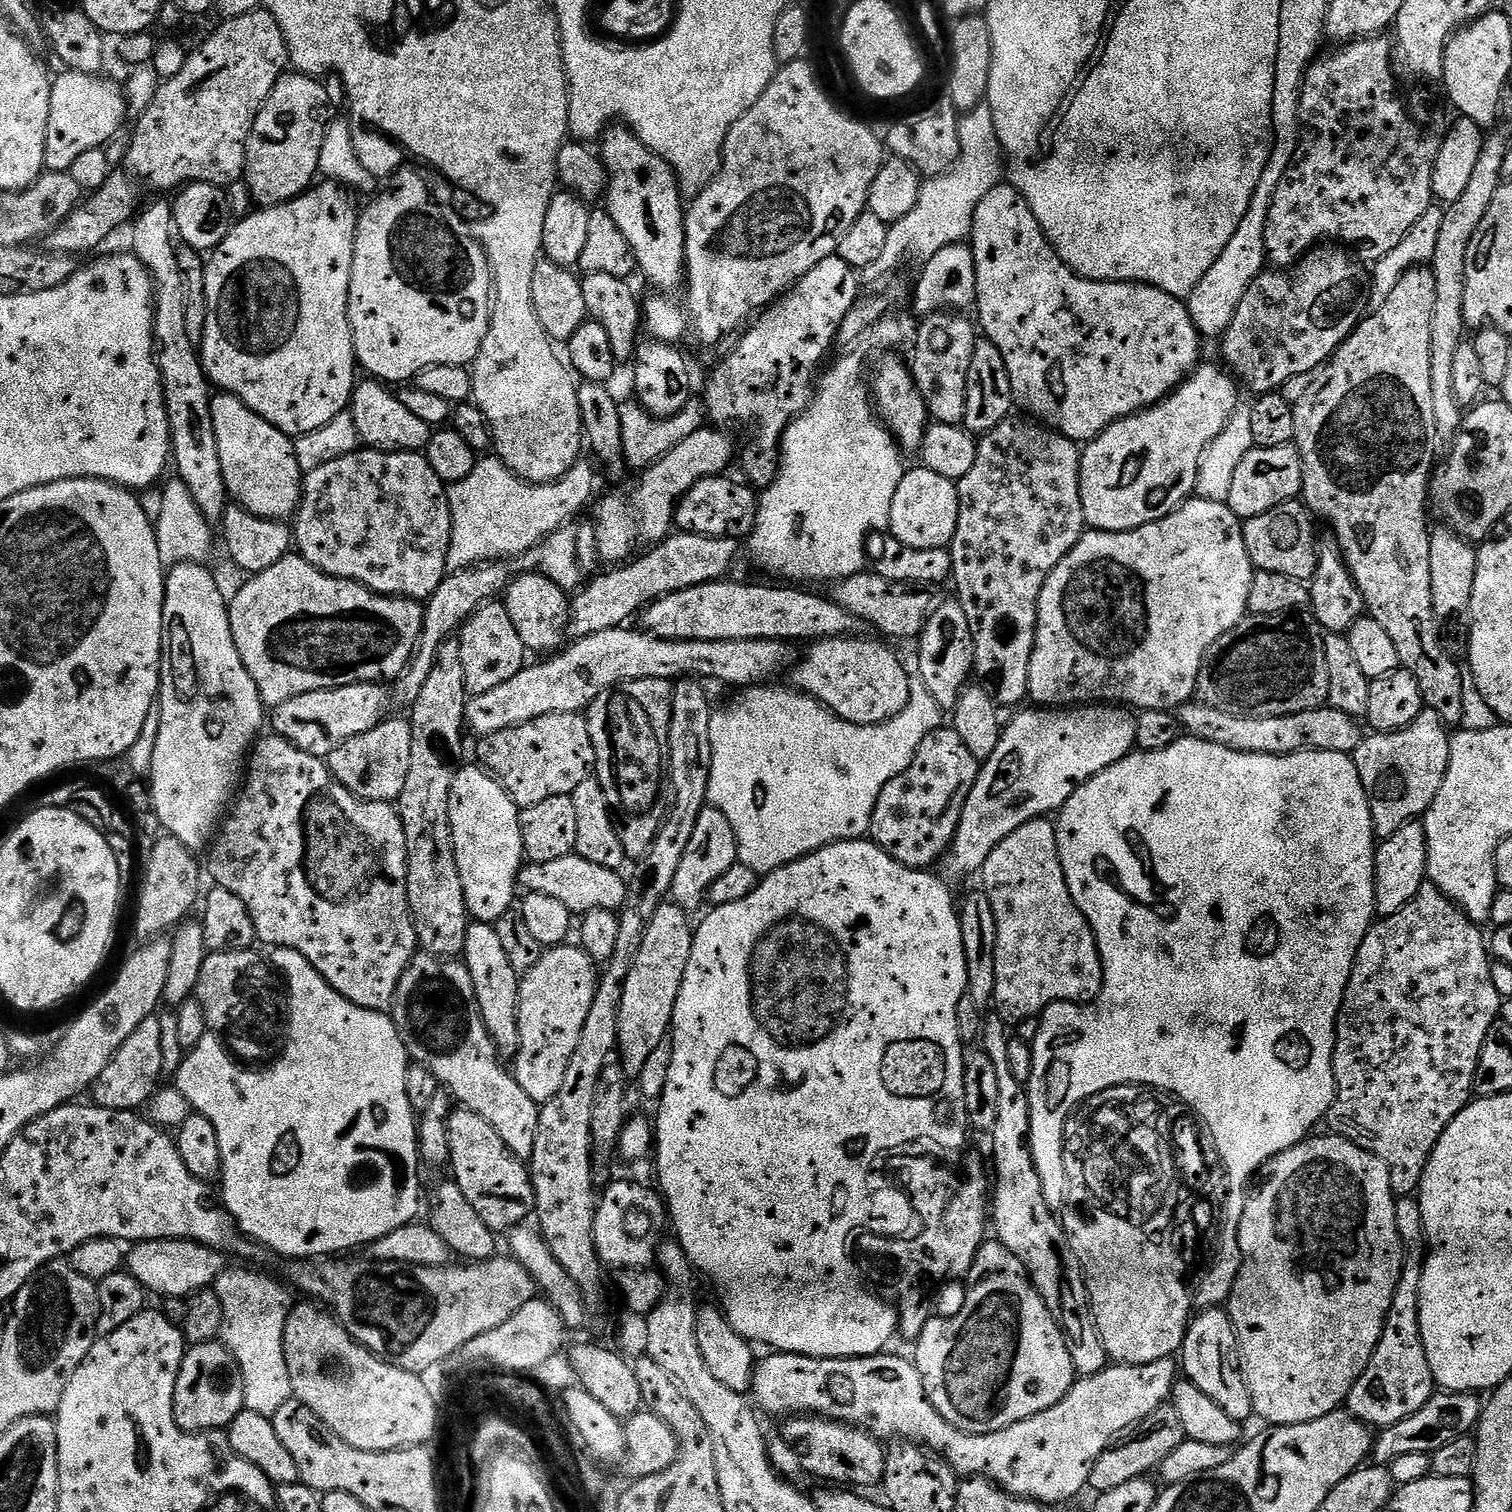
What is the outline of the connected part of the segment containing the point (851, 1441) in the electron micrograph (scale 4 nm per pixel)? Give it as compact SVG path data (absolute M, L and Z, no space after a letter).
M796 1414L781 1424L784 1425L780 1428L780 1436L792 1447L801 1470L817 1476L820 1482L847 1486L852 1490L868 1490L864 1488L872 1488L875 1484L877 1487L883 1481L886 1448L872 1433L857 1428L855 1424L815 1414Z

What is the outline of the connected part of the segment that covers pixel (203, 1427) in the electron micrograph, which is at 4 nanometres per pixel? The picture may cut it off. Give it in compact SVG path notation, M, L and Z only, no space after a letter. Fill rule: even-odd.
M224 1343L193 1344L184 1353L184 1364L176 1379L174 1418L184 1432L220 1430L242 1411L243 1375L234 1354Z

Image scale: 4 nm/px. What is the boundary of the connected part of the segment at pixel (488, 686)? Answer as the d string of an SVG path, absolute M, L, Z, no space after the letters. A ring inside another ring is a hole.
M489 602L476 609L459 629L458 639L462 650L464 687L472 696L502 686L502 682L508 682L525 667L524 643L518 630L514 630L514 622L510 622L510 614L503 603Z

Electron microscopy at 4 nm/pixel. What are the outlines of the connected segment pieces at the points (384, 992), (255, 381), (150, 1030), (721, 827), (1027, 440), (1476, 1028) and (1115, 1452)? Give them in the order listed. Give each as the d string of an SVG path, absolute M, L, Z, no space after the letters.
M268 734L257 739L246 760L246 775L242 787L231 805L230 811L223 817L218 831L211 841L206 872L213 876L215 883L221 888L230 890L230 894L238 894L242 902L246 902L246 910L250 910L250 918L254 922L256 939L262 945L272 948L293 948L302 954L322 974L324 981L338 994L342 994L350 1002L375 1012L382 1012L392 1007L392 999L398 990L398 982L408 969L413 956L417 955L416 931L412 921L410 902L406 894L406 874L408 873L408 851L406 850L406 834L400 821L399 811L391 803L382 800L361 800L349 788L342 786L332 776L327 763L319 756L311 756L275 734Z
M320 182L311 190L304 192L301 195L295 196L292 200L286 201L284 204L273 204L271 206L264 206L261 212L253 211L251 214L245 215L244 220L241 222L233 223L232 229L228 232L228 236L221 242L221 244L212 249L210 255L207 257L204 265L205 272L205 298L208 300L208 313L206 314L204 340L198 345L198 355L200 363L204 366L204 374L208 377L209 381L213 385L216 384L221 393L229 396L237 396L244 403L249 410L254 414L258 414L266 422L270 422L270 426L274 426L280 432L285 432L287 436L293 438L298 436L305 436L310 434L314 430L318 430L322 426L326 426L326 422L330 422L334 418L338 418L338 414L342 414L351 405L352 392L356 389L358 383L358 365L356 363L356 351L354 350L354 342L352 341L352 327L348 321L348 295L350 294L350 274L352 273L352 267L354 266L354 242L356 241L356 221L358 219L358 207L356 208L357 197L353 195L349 189L345 188L342 184L333 184L331 182Z
M153 1014L140 1023L138 1030L134 1030L134 1034L130 1034L130 1038L122 1042L122 1046L118 1046L114 1058L110 1058L106 1070L102 1070L102 1074L96 1080L90 1096L99 1108L127 1112L140 1110L161 1087L163 1076L162 1026L159 1015Z
M706 806L698 814L698 822L694 822L694 834L690 834L690 842L686 846L686 854L682 854L682 862L678 862L678 874L674 874L674 882L670 893L675 904L692 914L701 903L705 903L710 886L738 862L736 855L736 835L726 822L726 814L717 808Z
M1009 418L1004 420L997 428L993 428L991 432L987 433L977 443L976 446L976 457L974 458L974 470L970 470L970 474L966 474L966 478L962 478L956 484L956 493L960 499L960 509L958 510L958 526L956 527L956 533L952 539L950 545L950 551L952 554L952 579L951 583L956 584L955 595L958 597L962 610L966 614L966 618L970 622L970 634L972 635L972 649L976 655L974 661L974 672L978 677L980 675L979 683L983 688L988 692L988 695L996 701L997 705L1004 706L1004 704L1016 704L1020 699L1025 699L1028 696L1028 671L1030 670L1030 658L1032 657L1032 646L1033 640L1036 637L1036 603L1040 597L1040 591L1042 586L1046 582L1046 578L1050 573L1052 573L1052 568L1058 566L1058 562L1062 562L1062 558L1066 553L1071 550L1075 544L1080 541L1081 536L1084 535L1086 531L1086 525L1084 523L1084 511L1082 510L1082 502L1080 501L1080 453L1081 449L1078 447L1077 441L1066 439L1062 433L1055 431L1043 423L1040 422L1031 422L1032 424L1027 424L1024 420L1015 420L1015 418Z
M1428 882L1409 904L1398 910L1398 914L1377 919L1356 952L1352 977L1348 989L1344 991L1340 1013L1336 1019L1336 1045L1332 1055L1336 1097L1326 1120L1327 1123L1332 1123L1331 1131L1335 1135L1358 1142L1360 1147L1368 1152L1375 1152L1386 1162L1390 1170L1392 1191L1397 1197L1413 1195L1419 1189L1424 1167L1438 1138L1442 1138L1446 1126L1450 1126L1450 1122L1473 1099L1472 1083L1478 1070L1478 1054L1482 1054L1482 1042L1486 1042L1490 1026L1502 1012L1502 997L1498 994L1498 990L1494 990L1494 978L1490 978L1492 969L1490 948L1486 943L1486 936L1480 932L1483 932L1481 925L1475 924L1452 899L1443 896L1435 884Z
M1171 1402L1164 1403L1148 1417L1142 1418L1127 1429L1108 1448L1098 1453L1088 1469L1087 1487L1092 1487L1093 1493L1099 1494L1123 1486L1125 1482L1147 1477L1159 1469L1166 1454L1174 1454L1174 1450L1182 1446L1184 1439L1186 1437L1182 1430L1182 1418L1178 1418L1178 1410Z

